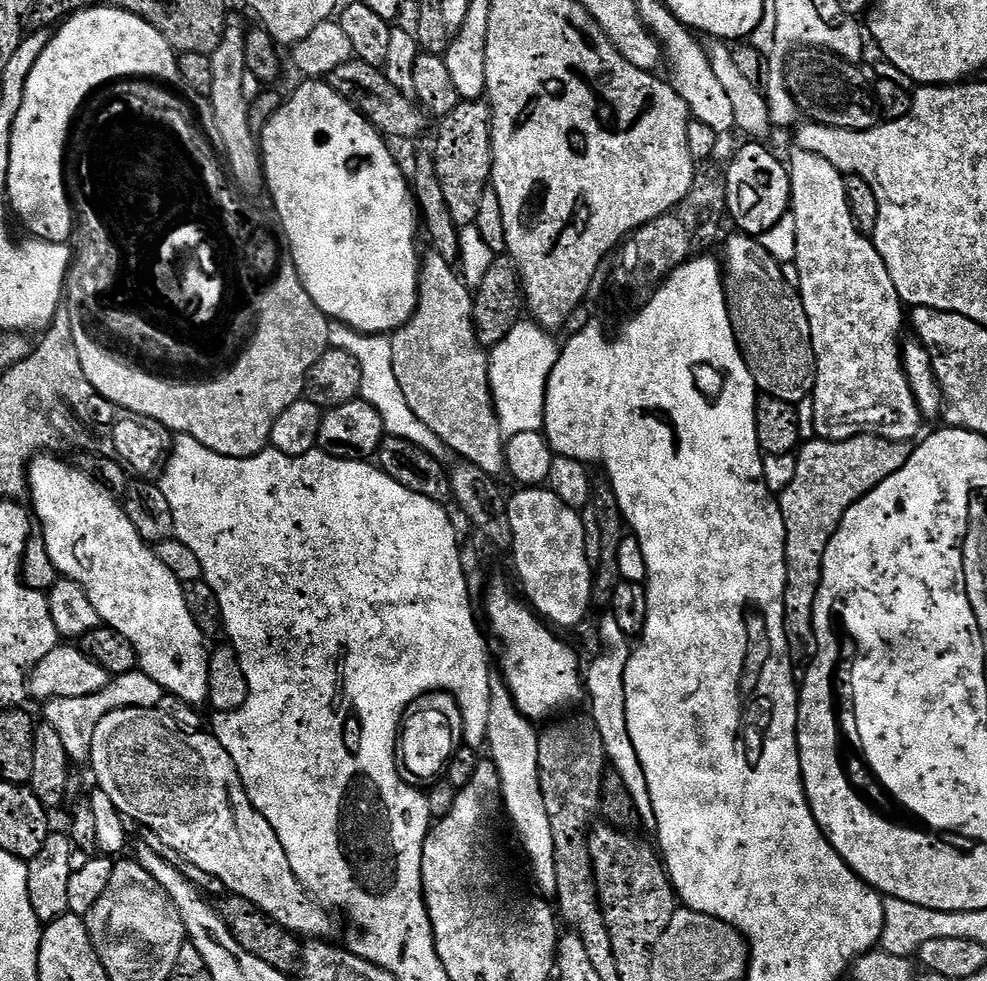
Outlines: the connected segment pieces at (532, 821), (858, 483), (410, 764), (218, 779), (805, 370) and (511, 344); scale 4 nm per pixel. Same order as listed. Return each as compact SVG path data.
M493 672L490 676L489 725L485 736L490 748L489 757L499 772L501 801L504 810L520 836L528 856L534 880L543 899L555 899L557 892L557 863L554 862L554 836L550 818L546 814L541 780L538 774L539 731L517 710L513 695L504 682L503 675Z
M855 436L849 440L822 440L813 438L799 445L798 451L795 453L796 469L792 472L792 481L784 488L784 493L779 493L778 499L780 509L782 510L782 518L786 526L786 590L784 591L784 618L782 621L782 634L788 639L788 653L792 656L792 664L799 666L807 665L810 660L810 653L814 648L814 633L812 630L812 619L814 618L814 602L818 598L818 590L822 582L822 566L824 565L824 555L826 554L826 546L830 546L830 538L834 538L834 534L838 530L838 526L842 522L842 518L846 514L846 510L850 506L854 506L854 502L858 502L870 490L874 490L874 486L878 486L882 482L886 482L886 478L890 478L890 474L894 474L898 470L902 470L902 466L906 466L906 462L910 458L913 445L903 440L887 440L881 436Z
M427 692L409 705L396 743L396 764L404 781L424 786L452 760L456 740L465 739L464 723L456 699L448 692Z
M123 708L114 710L98 722L92 739L90 769L96 775L95 787L109 796L110 802L133 825L141 824L160 835L160 840L172 852L185 856L194 867L220 884L228 887L233 896L241 896L279 924L286 932L300 938L328 938L332 932L329 909L321 906L305 892L294 870L290 870L290 858L274 834L274 826L258 814L242 786L242 778L222 742L204 732L183 732L180 724L160 708Z
M735 235L729 238L728 245L724 248L722 271L724 293L736 342L757 389L765 396L782 398L782 402L798 405L810 396L812 387L816 385L816 359L810 338L810 322L800 301L800 293L794 287L793 281L784 277L785 269L780 261L773 258L765 245L764 248L760 245L761 241L757 237Z
M521 322L513 326L510 334L502 338L502 342L491 349L488 357L488 381L492 387L492 405L496 408L496 417L500 423L501 433L505 437L514 434L526 434L538 432L544 426L544 399L546 398L546 386L550 374L560 357L561 345L551 331L541 328L535 322Z

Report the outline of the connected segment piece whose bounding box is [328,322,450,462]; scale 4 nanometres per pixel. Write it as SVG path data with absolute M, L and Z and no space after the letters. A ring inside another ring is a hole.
M332 322L328 325L328 343L331 347L350 354L350 358L358 362L358 370L362 374L359 399L365 400L367 404L374 406L374 410L378 410L387 435L414 442L414 446L430 453L438 461L449 459L448 448L440 441L438 434L434 434L434 430L430 430L430 426L426 426L426 422L418 419L414 410L404 404L402 386L398 386L398 378L394 378L394 350L387 335L371 336L368 332L354 330L348 324Z

